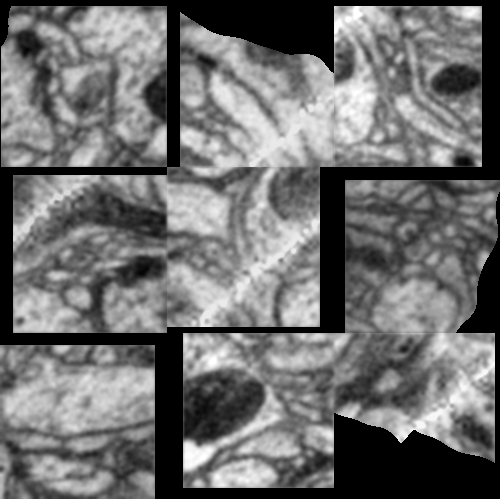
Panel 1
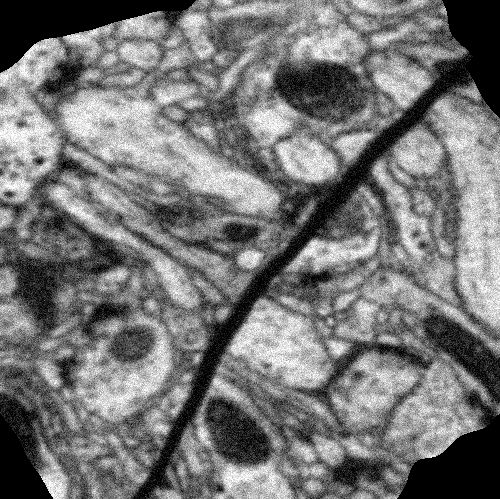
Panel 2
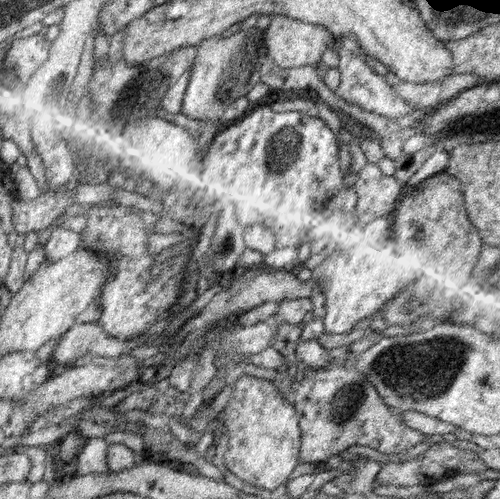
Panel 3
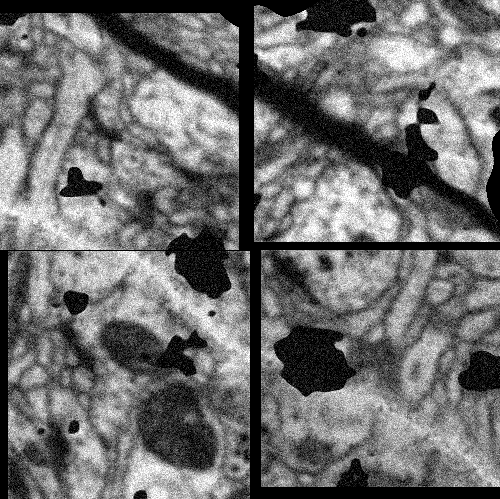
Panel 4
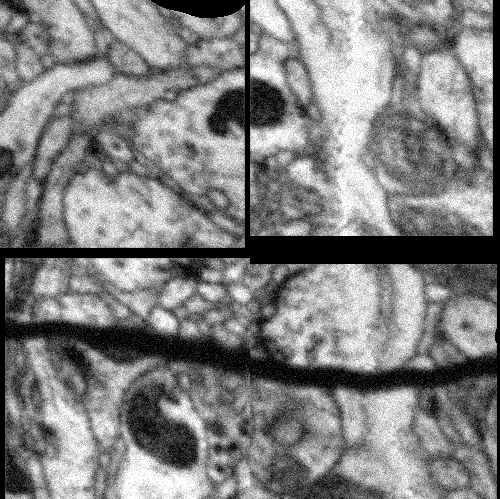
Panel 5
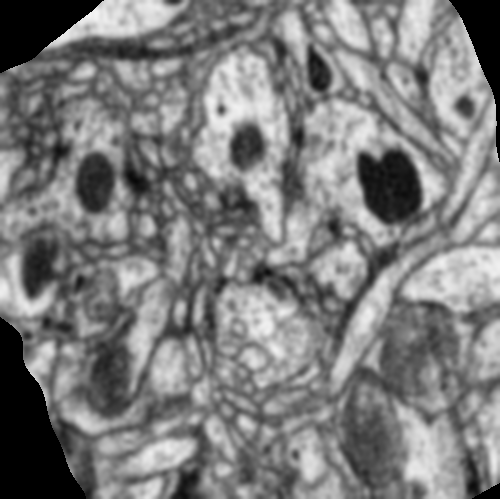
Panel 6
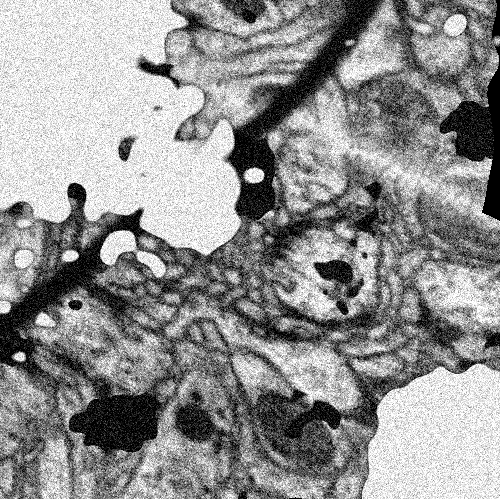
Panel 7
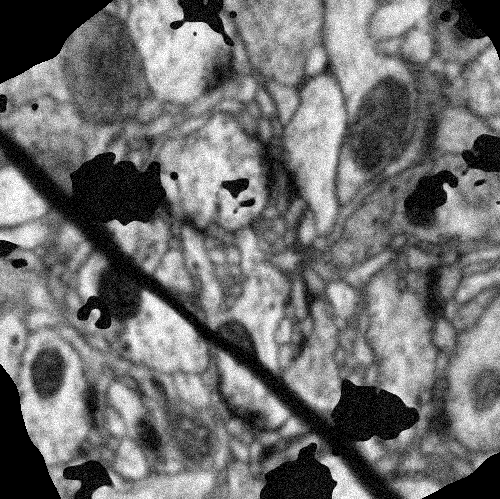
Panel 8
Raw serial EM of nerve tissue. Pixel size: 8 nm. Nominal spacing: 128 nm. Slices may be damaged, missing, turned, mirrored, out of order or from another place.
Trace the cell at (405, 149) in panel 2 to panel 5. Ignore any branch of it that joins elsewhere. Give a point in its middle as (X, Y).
(477, 326)

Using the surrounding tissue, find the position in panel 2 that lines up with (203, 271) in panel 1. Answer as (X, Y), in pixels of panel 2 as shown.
(238, 268)

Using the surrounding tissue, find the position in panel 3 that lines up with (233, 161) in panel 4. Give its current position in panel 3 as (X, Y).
(189, 259)

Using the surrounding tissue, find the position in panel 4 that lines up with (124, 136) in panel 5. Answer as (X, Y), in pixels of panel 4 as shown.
(122, 102)

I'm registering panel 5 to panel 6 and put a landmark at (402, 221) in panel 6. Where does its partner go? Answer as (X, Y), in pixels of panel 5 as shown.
(294, 111)

